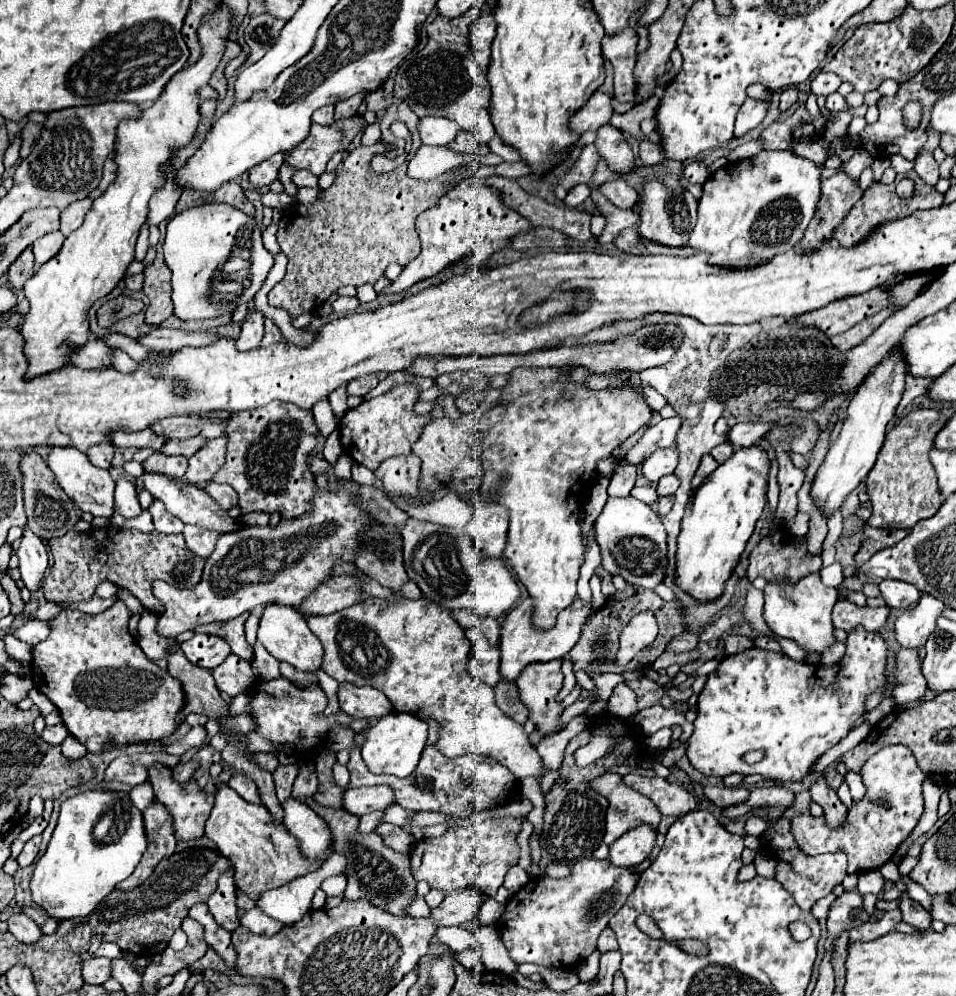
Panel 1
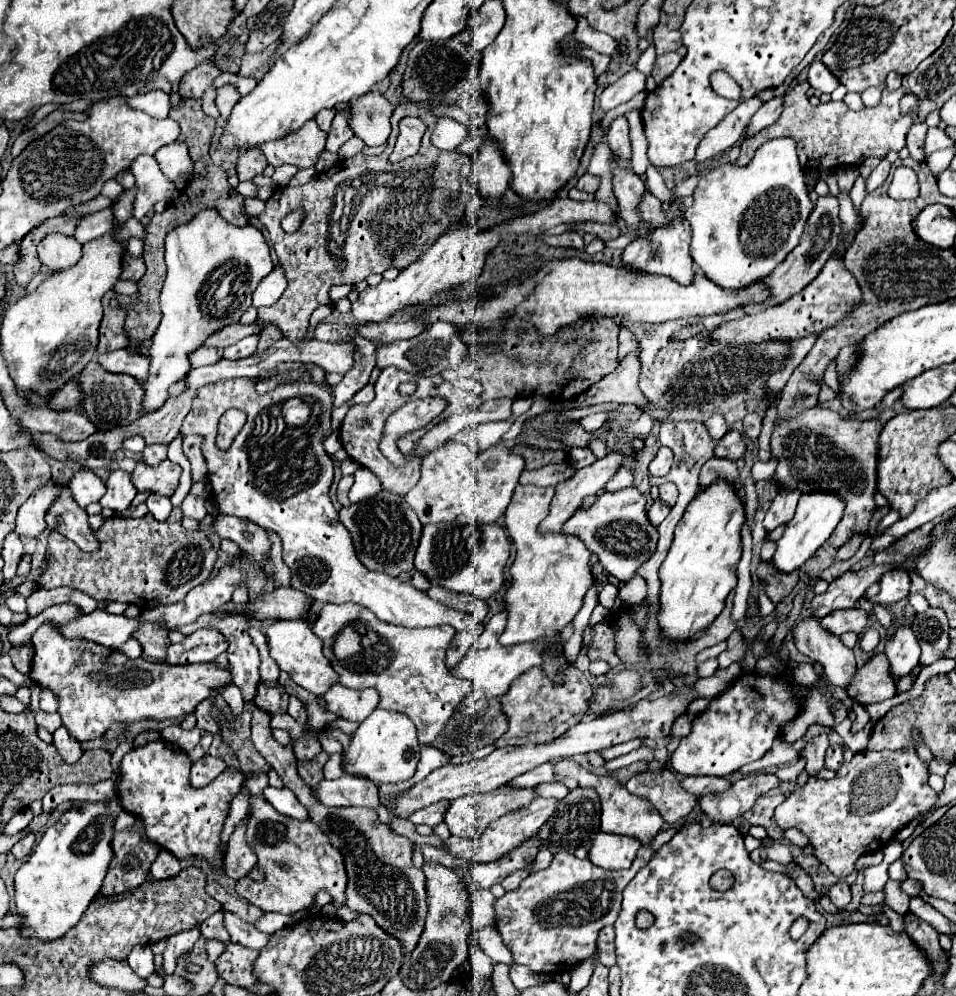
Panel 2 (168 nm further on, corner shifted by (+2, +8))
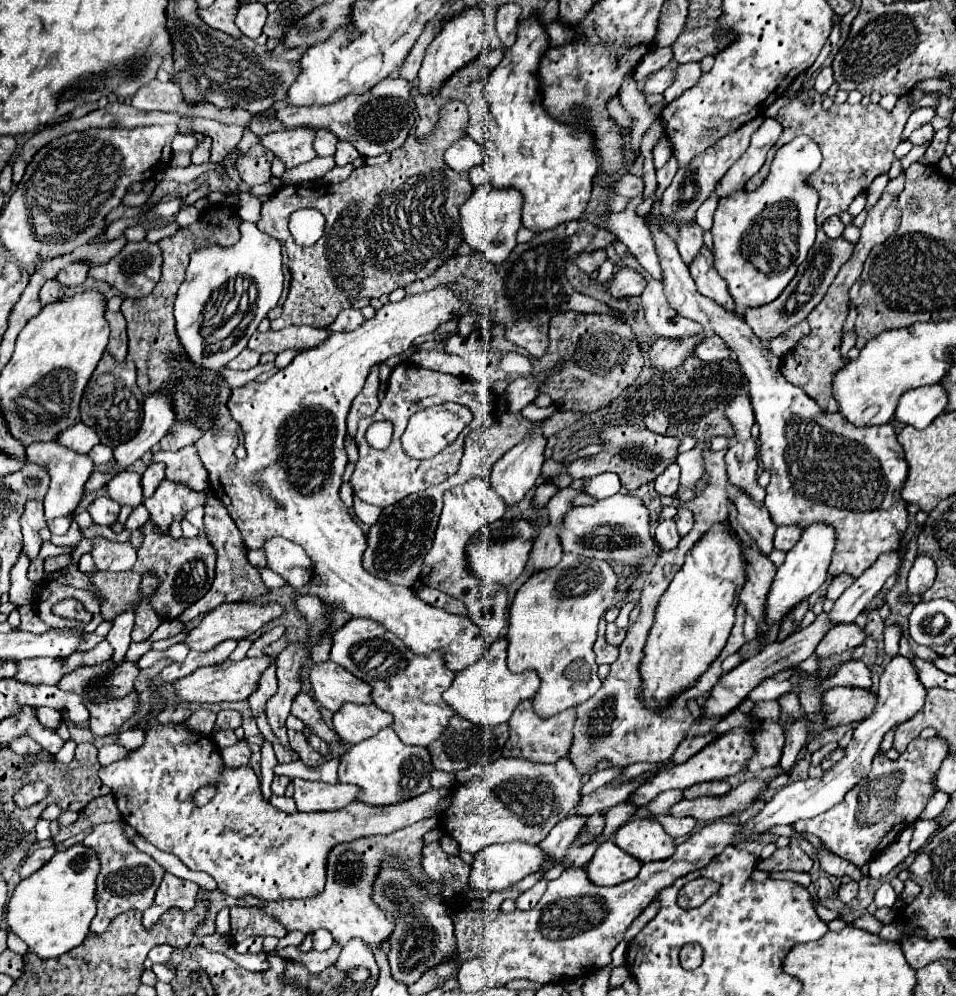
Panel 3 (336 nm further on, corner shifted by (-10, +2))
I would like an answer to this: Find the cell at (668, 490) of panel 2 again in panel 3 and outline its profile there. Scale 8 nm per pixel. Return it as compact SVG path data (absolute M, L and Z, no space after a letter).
M678 508L676 522L678 522L678 532L680 532L680 536L686 536L686 534L690 532L690 528L692 528L692 522L694 522L692 512L690 512L688 508Z

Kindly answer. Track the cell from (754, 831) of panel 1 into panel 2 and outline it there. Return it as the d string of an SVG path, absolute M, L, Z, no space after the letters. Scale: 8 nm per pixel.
M912 746L896 752L864 750L854 754L850 762L842 762L842 766L836 772L836 778L832 780L808 778L804 786L796 786L792 794L776 808L776 824L782 830L798 828L800 832L804 832L814 846L816 858L822 864L826 864L836 878L846 878L854 870L854 862L862 854L870 854L876 852L878 848L884 848L902 826L906 826L914 816L926 812L936 802L936 798L938 794L928 786L928 764L918 758Z

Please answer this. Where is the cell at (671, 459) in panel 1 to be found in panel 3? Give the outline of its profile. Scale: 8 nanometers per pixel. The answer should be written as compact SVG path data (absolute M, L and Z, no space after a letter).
M674 462L656 478L656 492L658 494L676 494L680 480L680 466Z

